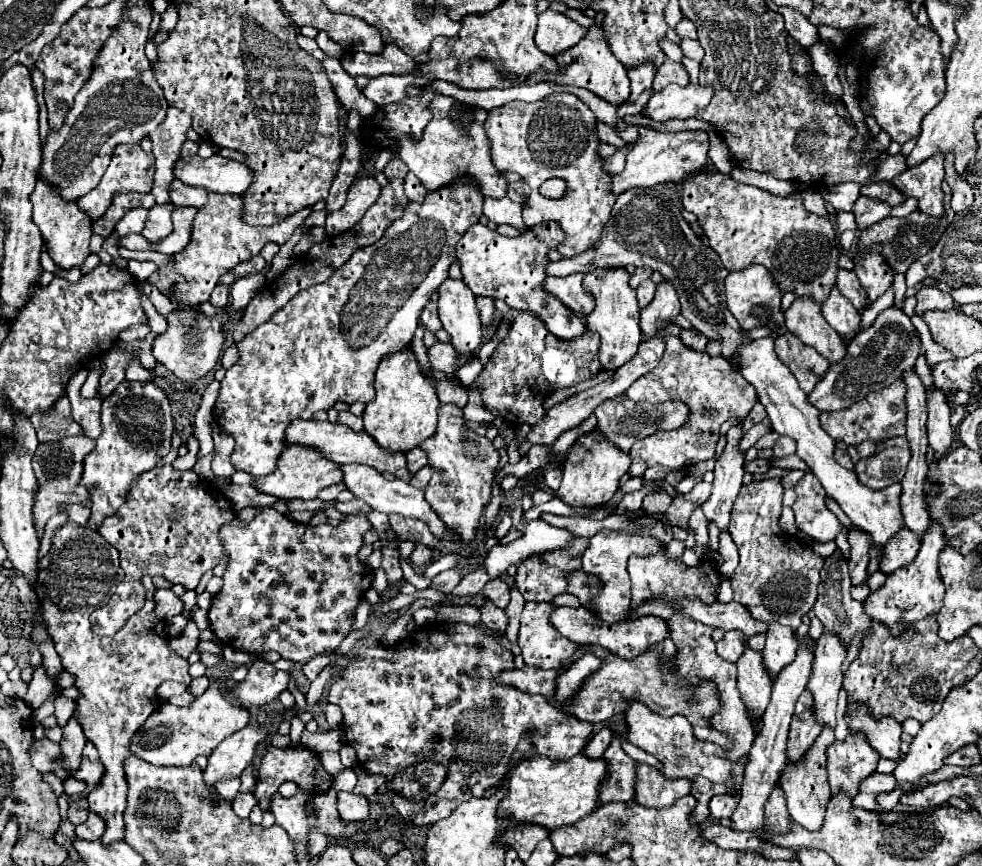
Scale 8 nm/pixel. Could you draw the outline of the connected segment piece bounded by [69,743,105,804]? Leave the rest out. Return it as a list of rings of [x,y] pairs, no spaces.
[[[87,743],[85,749],[83,749],[81,765],[79,765],[79,769],[77,769],[75,775],[73,775],[73,777],[77,777],[77,779],[87,781],[87,791],[85,791],[85,793],[78,793],[75,796],[71,795],[69,797],[69,804],[85,797],[89,791],[93,791],[93,787],[95,787],[95,785],[99,783],[99,779],[103,777],[103,771],[105,771],[105,769],[103,769],[103,765],[101,765],[101,761],[99,761],[99,753],[95,753],[95,747],[93,747],[91,743]]]

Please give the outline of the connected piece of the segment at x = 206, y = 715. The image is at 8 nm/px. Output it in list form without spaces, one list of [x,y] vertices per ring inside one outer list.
[[[213,681],[207,691],[191,701],[189,707],[175,707],[171,703],[163,703],[147,723],[135,733],[131,739],[131,749],[137,757],[153,765],[191,765],[199,755],[209,757],[213,749],[231,733],[243,729],[249,723],[251,713],[247,707],[231,701],[231,691],[225,681]]]

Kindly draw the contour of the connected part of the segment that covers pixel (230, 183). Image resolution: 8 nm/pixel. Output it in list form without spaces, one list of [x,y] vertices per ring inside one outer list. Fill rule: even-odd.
[[[213,155],[209,159],[201,159],[201,157],[191,157],[187,159],[179,159],[179,165],[175,165],[175,177],[181,179],[187,185],[195,185],[195,187],[203,187],[209,189],[213,193],[245,193],[251,187],[253,181],[253,173],[251,167],[247,167],[245,163],[221,157],[221,155]]]

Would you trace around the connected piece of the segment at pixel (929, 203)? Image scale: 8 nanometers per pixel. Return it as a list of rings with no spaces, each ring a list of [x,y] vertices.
[[[937,153],[927,161],[899,173],[893,179],[893,185],[907,197],[915,197],[919,201],[919,211],[927,215],[941,217],[945,213],[943,207],[943,183],[945,169],[943,169],[943,155]]]

